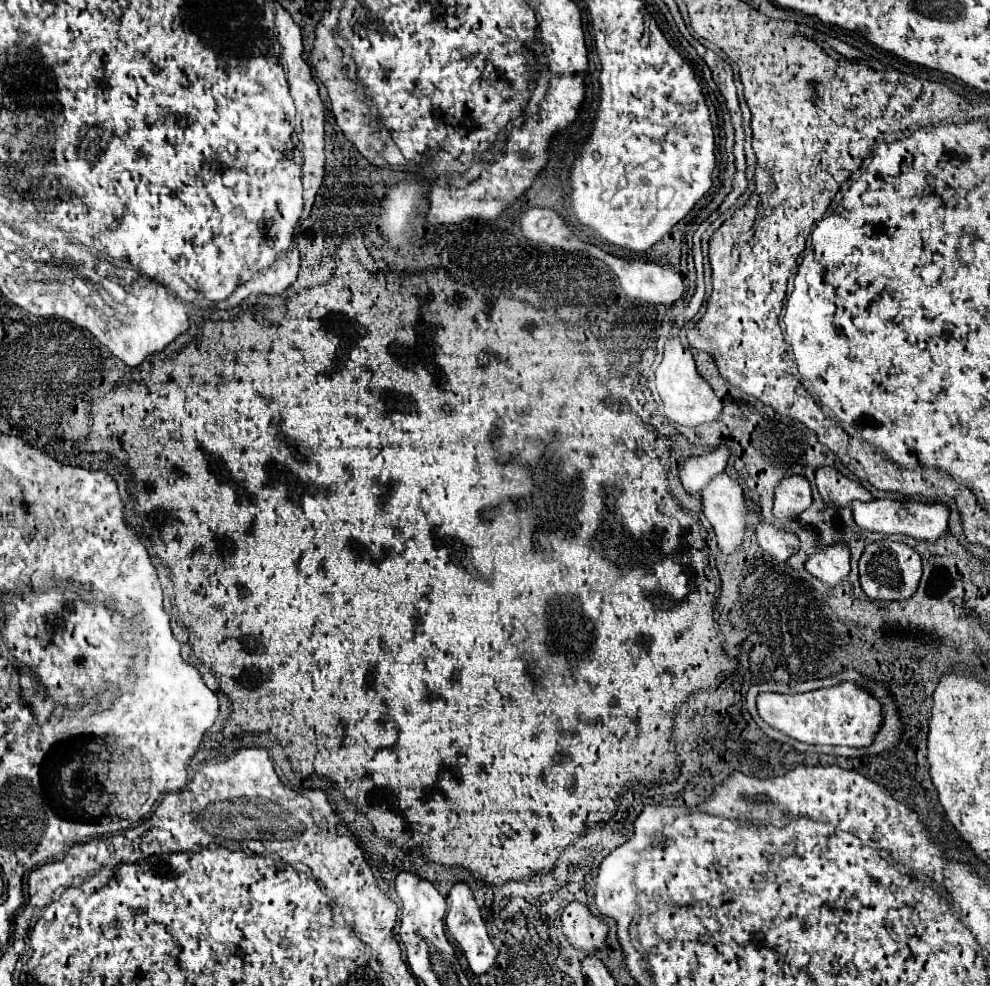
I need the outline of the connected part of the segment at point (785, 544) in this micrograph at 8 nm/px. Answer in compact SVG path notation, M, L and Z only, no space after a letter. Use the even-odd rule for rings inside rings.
M767 521L757 525L757 539L759 539L761 549L769 553L777 563L785 563L791 555L799 551L799 539L793 533L777 531Z

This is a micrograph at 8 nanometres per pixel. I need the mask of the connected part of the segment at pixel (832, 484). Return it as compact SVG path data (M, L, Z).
M821 467L815 471L815 483L829 507L849 507L853 501L871 501L871 493L857 481L843 477L831 467Z

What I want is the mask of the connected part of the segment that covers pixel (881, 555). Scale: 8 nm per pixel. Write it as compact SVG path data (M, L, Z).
M879 541L865 547L859 559L859 581L861 589L869 599L877 601L905 601L915 595L921 579L921 557L915 549L905 543L895 541Z

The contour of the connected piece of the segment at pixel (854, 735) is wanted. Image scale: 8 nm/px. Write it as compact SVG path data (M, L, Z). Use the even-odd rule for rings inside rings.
M841 683L837 687L799 695L761 693L757 697L757 711L767 725L807 745L867 747L869 743L873 743L873 737L881 725L879 703L855 683Z

